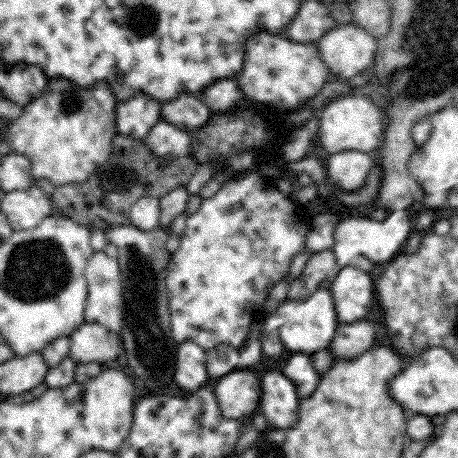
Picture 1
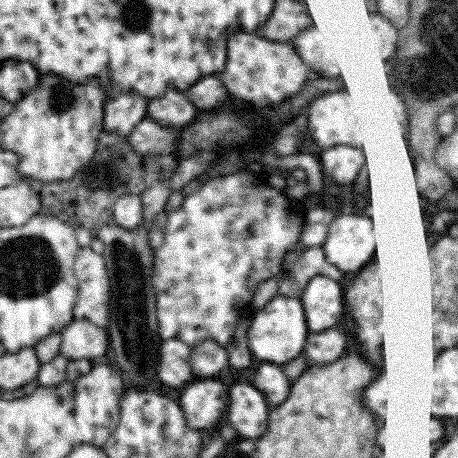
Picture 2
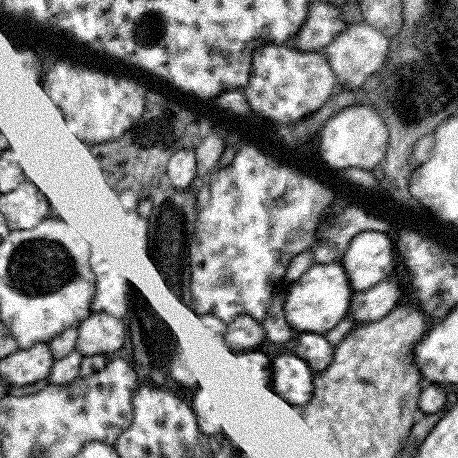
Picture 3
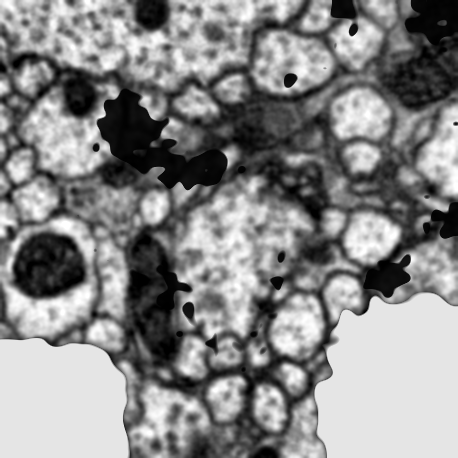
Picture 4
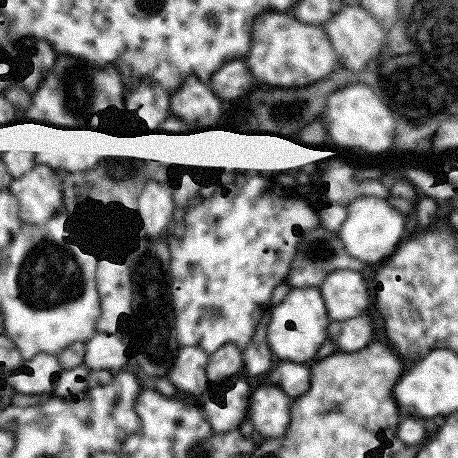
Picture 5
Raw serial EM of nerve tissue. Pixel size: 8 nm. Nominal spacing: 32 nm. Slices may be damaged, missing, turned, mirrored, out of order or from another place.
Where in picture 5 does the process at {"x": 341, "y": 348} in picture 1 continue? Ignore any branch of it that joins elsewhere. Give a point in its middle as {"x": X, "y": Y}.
{"x": 353, "y": 336}

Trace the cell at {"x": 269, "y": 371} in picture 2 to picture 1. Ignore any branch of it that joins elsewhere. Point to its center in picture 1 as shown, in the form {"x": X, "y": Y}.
{"x": 300, "y": 369}

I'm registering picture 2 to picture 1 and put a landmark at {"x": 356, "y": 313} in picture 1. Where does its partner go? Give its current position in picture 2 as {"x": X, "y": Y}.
{"x": 325, "y": 323}

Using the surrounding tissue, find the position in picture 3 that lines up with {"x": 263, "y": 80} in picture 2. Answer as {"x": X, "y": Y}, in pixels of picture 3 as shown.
{"x": 288, "y": 96}

